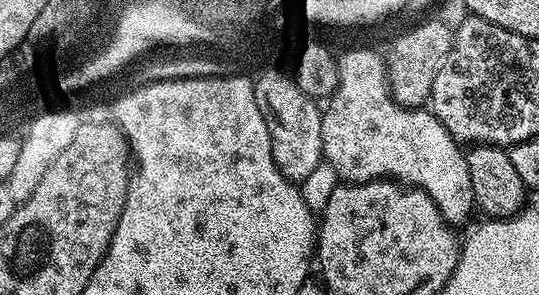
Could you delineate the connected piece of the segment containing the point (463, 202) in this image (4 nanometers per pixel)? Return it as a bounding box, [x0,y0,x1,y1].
[321,53,475,227]

